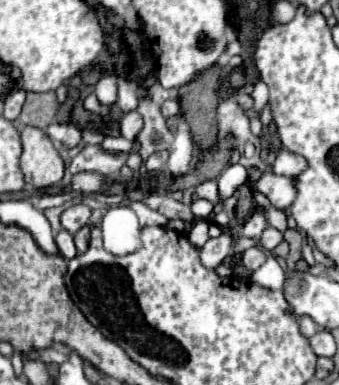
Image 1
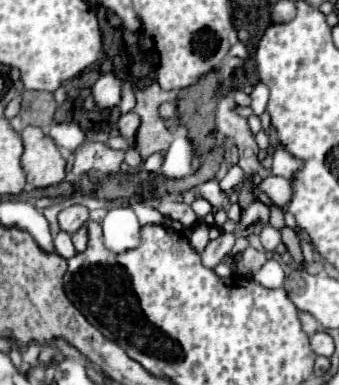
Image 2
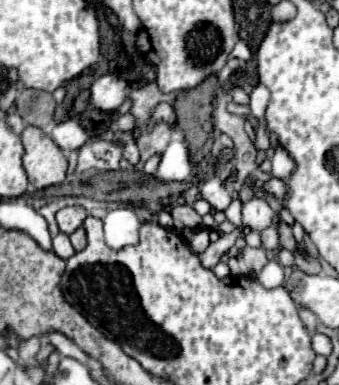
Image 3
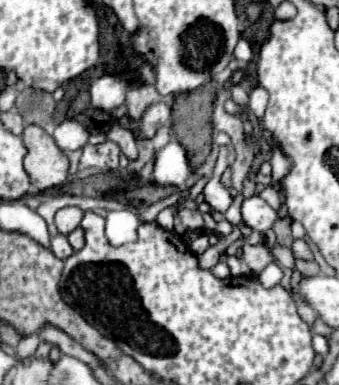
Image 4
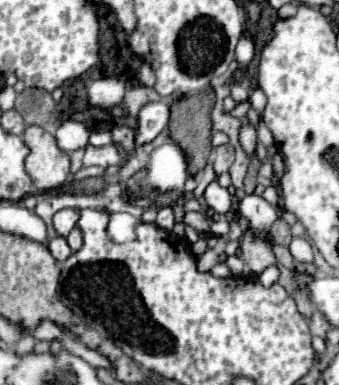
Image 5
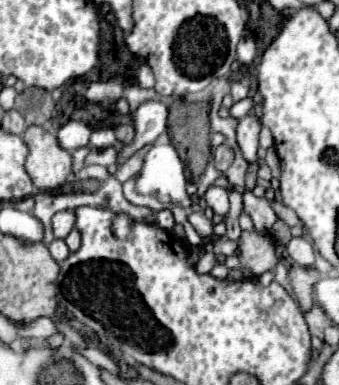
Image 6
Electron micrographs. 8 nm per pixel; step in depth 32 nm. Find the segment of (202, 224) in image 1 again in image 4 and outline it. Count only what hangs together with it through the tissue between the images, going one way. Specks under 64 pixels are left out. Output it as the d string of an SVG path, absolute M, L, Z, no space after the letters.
M198 232L198 236L190 242L190 250L194 254L202 254L208 248L208 232Z

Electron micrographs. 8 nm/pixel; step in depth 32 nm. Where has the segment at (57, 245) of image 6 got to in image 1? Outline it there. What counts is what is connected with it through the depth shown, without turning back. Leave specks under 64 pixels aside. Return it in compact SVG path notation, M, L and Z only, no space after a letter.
M60 230L60 234L56 236L56 244L58 244L58 248L60 248L60 254L62 254L66 260L70 260L70 258L76 256L74 238L72 238L72 234L70 234L68 230Z

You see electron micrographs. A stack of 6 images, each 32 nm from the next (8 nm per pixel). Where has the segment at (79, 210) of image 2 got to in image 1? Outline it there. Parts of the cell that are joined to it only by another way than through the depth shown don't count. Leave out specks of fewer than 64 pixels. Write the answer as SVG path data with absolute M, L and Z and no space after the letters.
M76 204L76 206L70 206L68 210L64 210L62 214L62 228L68 230L70 234L76 234L82 226L88 224L92 216L92 210L86 206L86 204Z

